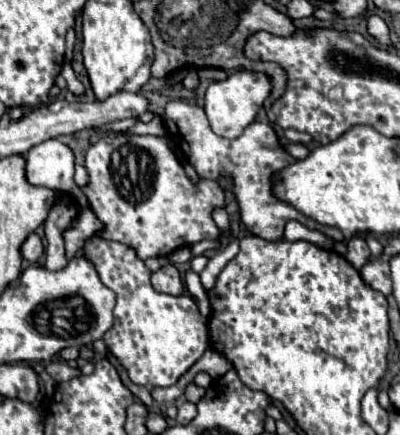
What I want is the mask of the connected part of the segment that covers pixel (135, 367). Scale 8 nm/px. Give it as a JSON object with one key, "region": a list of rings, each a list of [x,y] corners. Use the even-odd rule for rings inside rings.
{"region":[[[91,237],[83,245],[85,257],[91,259],[99,271],[101,281],[117,293],[115,323],[105,333],[103,341],[107,349],[117,357],[117,361],[127,371],[129,379],[143,387],[169,387],[211,347],[209,341],[209,321],[201,317],[193,297],[173,297],[159,293],[151,287],[151,271],[145,267],[143,259],[137,257],[135,249]]]}

